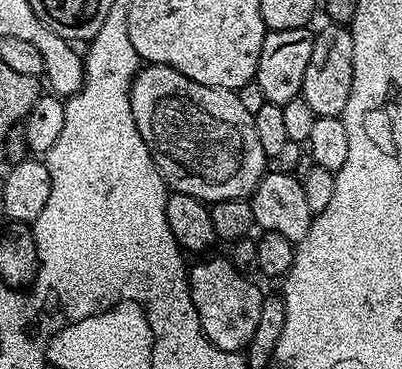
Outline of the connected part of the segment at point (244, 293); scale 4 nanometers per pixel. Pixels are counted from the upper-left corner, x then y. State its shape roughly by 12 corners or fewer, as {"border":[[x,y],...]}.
{"border":[[228,258],[188,268],[203,333],[244,352],[260,291]]}

